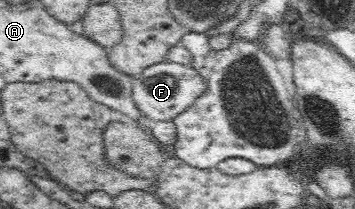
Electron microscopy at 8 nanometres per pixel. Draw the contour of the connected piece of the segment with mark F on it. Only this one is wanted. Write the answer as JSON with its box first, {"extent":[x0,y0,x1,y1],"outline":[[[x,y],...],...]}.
{"extent":[132,58,208,122],"outline":[[[164,58],[160,63],[150,64],[145,70],[134,75],[132,99],[145,116],[145,122],[174,120],[186,111],[198,97],[208,91],[206,76],[200,74],[191,64],[175,62]]]}

